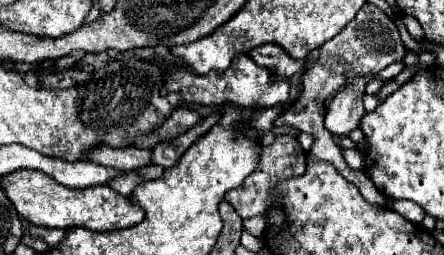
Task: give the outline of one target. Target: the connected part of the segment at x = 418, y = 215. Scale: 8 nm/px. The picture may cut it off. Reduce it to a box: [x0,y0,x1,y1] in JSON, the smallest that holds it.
[389,201,425,225]

